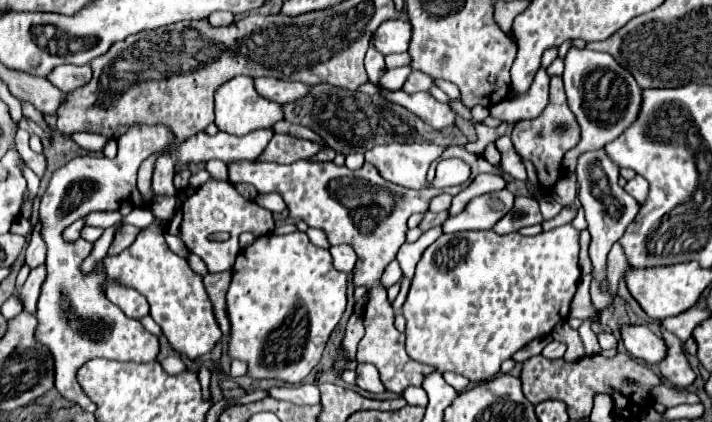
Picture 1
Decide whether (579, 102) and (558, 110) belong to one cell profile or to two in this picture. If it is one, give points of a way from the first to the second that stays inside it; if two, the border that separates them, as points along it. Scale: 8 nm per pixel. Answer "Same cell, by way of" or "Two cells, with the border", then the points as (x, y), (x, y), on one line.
Two cells, with the border (563, 77), (567, 103), (580, 129), (578, 145), (564, 154), (561, 163), (564, 174)

